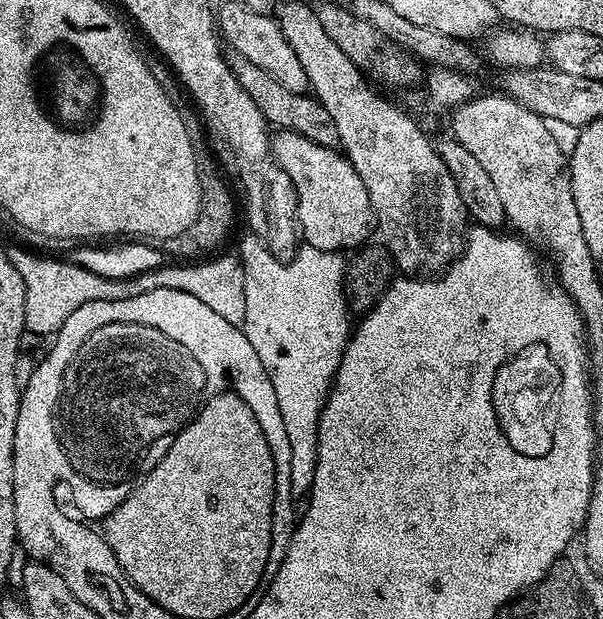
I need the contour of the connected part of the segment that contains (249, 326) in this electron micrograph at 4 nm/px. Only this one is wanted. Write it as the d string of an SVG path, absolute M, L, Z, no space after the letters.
M245 234L241 240L241 252L239 251L239 259L245 273L245 322L243 331L247 342L251 342L251 346L259 352L259 362L263 362L263 370L267 370L267 378L271 378L271 386L281 390L281 400L279 401L279 414L289 412L289 429L287 429L287 443L291 445L291 452L299 452L301 458L301 476L299 476L299 486L302 490L308 490L313 484L315 478L315 462L317 461L317 431L319 430L319 418L321 411L325 405L325 401L329 399L329 388L333 384L333 379L337 373L339 362L345 353L345 346L349 342L351 335L351 320L349 324L349 316L351 317L351 309L349 301L345 295L345 270L346 261L340 252L328 252L327 250L315 250L308 246L298 247L292 256L284 260L273 256L269 253L269 248L258 240L252 234Z

